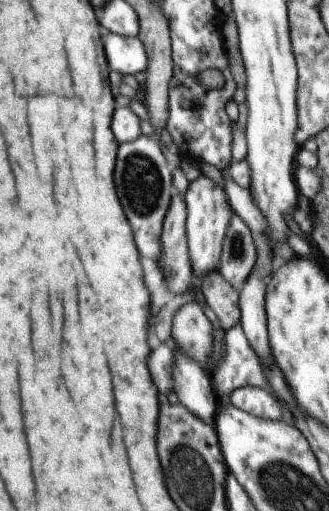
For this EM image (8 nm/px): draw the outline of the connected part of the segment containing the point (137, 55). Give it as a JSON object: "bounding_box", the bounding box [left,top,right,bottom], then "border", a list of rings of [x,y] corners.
{"bounding_box":[99,26,148,74],"border":[[[99,26],[103,48],[111,70],[119,70],[121,74],[139,74],[148,69],[148,56],[137,37],[124,37],[111,34],[103,26]]]}

